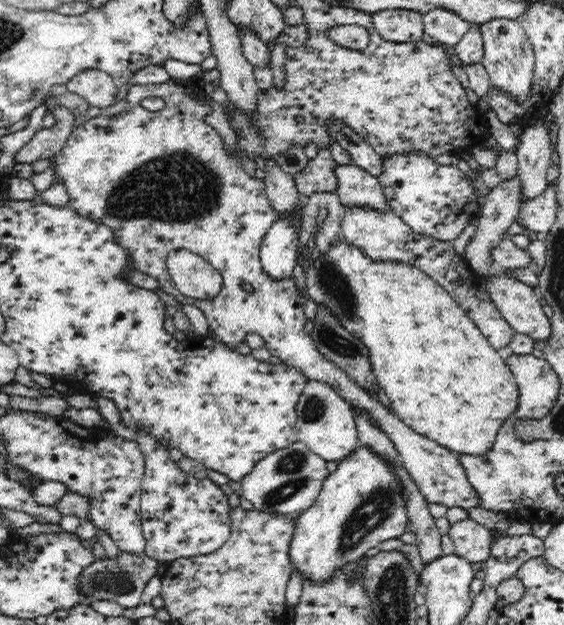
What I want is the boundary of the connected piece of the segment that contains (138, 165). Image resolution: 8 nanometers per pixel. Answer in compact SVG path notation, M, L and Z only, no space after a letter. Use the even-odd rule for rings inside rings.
M169 77L163 83L131 85L125 97L127 106L122 112L109 117L99 113L83 122L74 128L63 149L55 155L54 176L65 183L70 197L69 205L81 215L110 227L115 232L116 240L130 253L134 269L157 278L161 289L173 295L182 305L198 307L207 318L208 329L227 347L234 349L235 345L244 341L247 333L257 333L263 338L271 355L279 357L281 363L295 368L308 380L330 385L355 413L367 413L391 439L406 472L431 503L466 510L477 507L479 499L455 453L413 431L393 409L381 404L373 394L357 385L345 371L337 367L333 360L323 355L304 330L308 320L304 310L305 293L297 286L293 276L274 279L262 268L260 245L280 214L267 199L264 180L247 174L241 162L225 146L219 132L207 124L207 120L214 115L211 98L212 95L203 91L203 84L191 77ZM145 97L161 97L165 107L155 113L148 111L139 105ZM178 248L200 255L221 273L223 285L215 297L198 300L184 296L175 287L166 266L166 257Z

